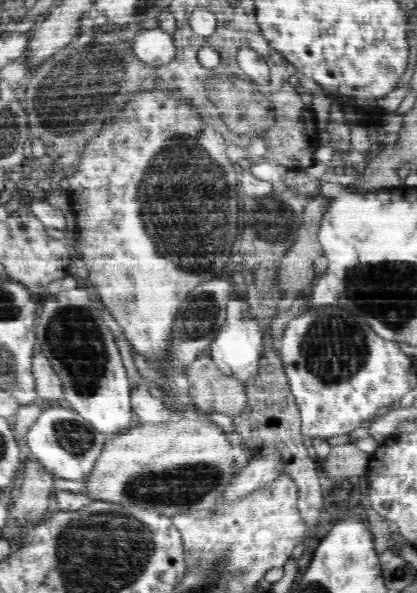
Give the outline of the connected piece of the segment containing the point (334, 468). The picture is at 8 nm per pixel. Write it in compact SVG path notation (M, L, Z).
M351 441L332 447L329 459L318 464L327 477L333 478L331 482L337 483L338 477L355 480L365 475L370 459L367 453L361 451L361 447L357 447L356 441Z

